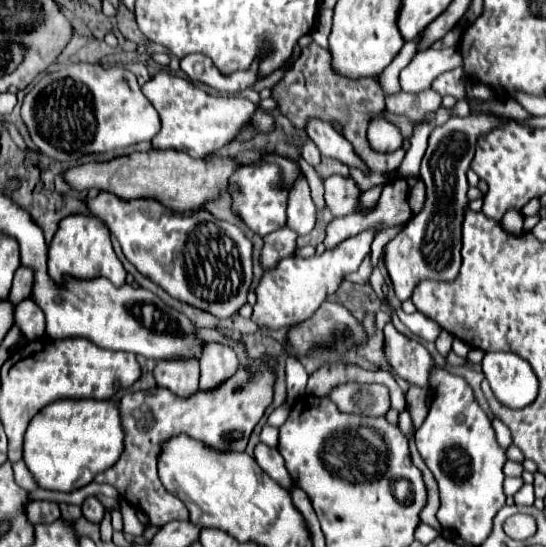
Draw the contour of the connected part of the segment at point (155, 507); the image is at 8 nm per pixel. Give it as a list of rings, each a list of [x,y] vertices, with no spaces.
[[[249,360],[247,368],[239,366],[239,372],[219,388],[209,392],[199,390],[187,400],[177,398],[167,388],[125,394],[119,402],[121,420],[125,424],[125,450],[119,462],[101,472],[95,482],[115,486],[121,498],[145,512],[151,524],[157,528],[171,520],[187,520],[189,512],[185,504],[181,504],[181,500],[173,494],[167,494],[157,476],[157,456],[161,454],[163,442],[171,440],[173,436],[187,434],[189,438],[205,442],[213,450],[243,452],[249,442],[251,430],[273,400],[273,380],[273,368],[269,368],[265,362]]]

